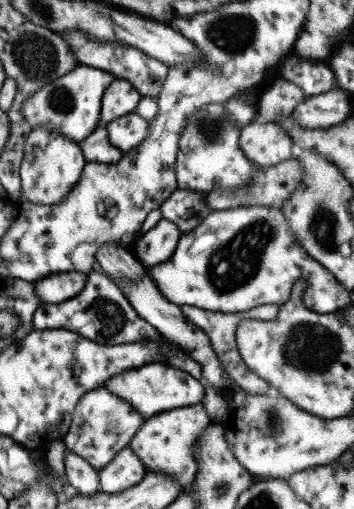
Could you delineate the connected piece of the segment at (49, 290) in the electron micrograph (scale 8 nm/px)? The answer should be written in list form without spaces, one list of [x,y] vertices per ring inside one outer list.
[[[80,271],[64,272],[42,277],[33,282],[36,295],[49,305],[59,305],[76,297],[84,289],[87,274]]]

